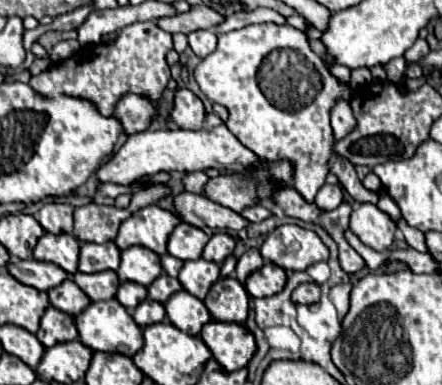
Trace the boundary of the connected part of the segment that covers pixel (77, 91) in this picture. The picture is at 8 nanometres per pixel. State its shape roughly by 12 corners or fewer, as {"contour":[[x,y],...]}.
{"contour":[[156,21],[82,47],[30,79],[44,99],[110,115],[126,93],[156,103],[172,35]]}

